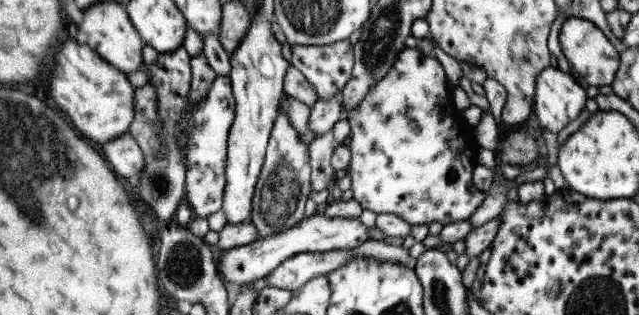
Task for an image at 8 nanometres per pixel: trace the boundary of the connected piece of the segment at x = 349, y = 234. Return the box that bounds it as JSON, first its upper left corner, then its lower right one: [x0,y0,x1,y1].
[216,214,371,285]

